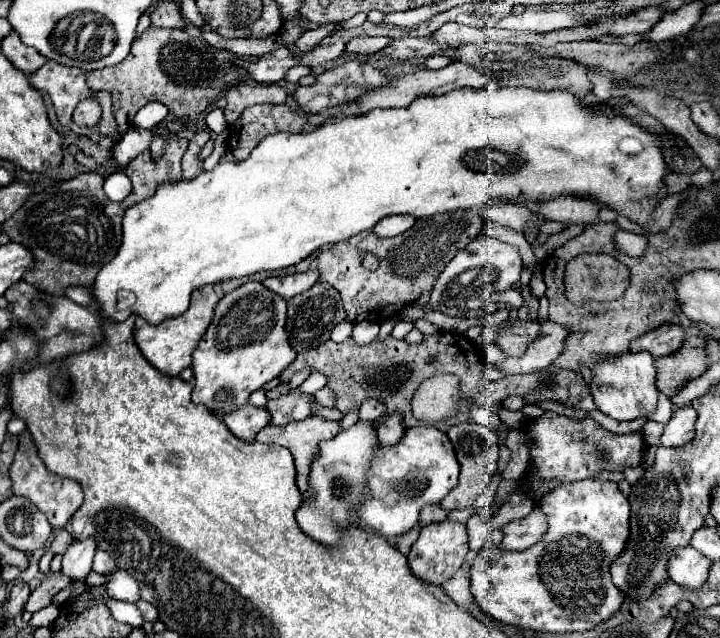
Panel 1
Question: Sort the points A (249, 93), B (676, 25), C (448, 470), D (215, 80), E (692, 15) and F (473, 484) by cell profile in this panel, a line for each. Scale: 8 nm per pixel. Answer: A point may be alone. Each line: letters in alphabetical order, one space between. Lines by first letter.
A
B E
C
D
F

